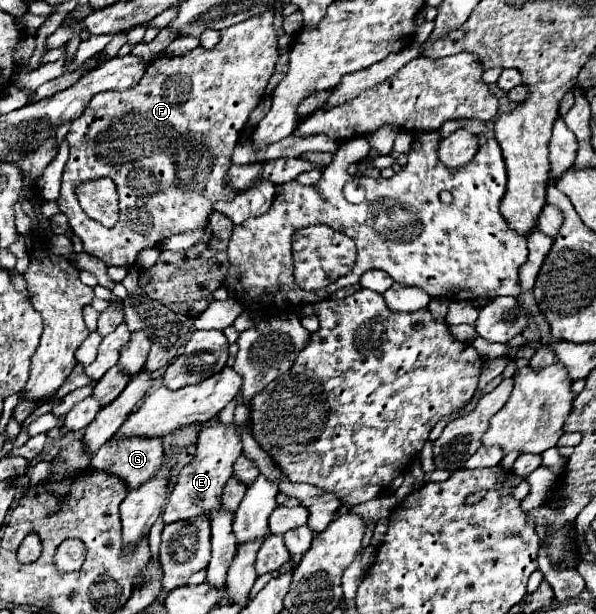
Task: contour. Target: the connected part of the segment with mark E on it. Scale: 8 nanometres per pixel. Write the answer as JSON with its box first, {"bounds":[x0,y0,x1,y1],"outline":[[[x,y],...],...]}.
{"bounds":[163,421,241,525],"outline":[[[221,421],[215,425],[203,427],[197,439],[197,453],[189,465],[181,469],[177,475],[177,483],[171,491],[171,497],[163,511],[165,525],[175,521],[189,521],[193,517],[211,517],[217,509],[221,509],[221,495],[225,483],[233,477],[233,465],[241,455],[241,439],[235,433],[235,427],[225,427]]]}

